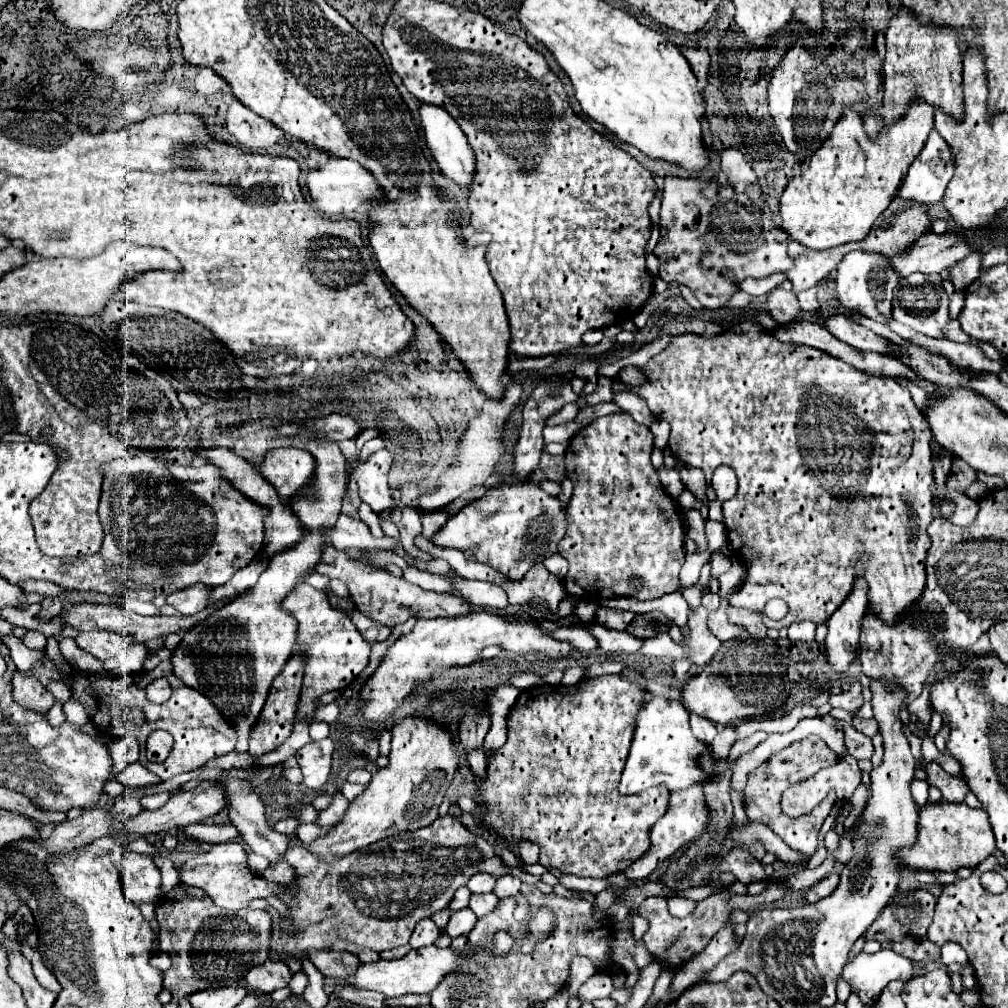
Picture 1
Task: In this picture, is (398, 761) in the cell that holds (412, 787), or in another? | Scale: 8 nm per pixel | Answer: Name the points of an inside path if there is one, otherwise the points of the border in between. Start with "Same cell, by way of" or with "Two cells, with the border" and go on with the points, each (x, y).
Same cell, by way of (410, 786)

